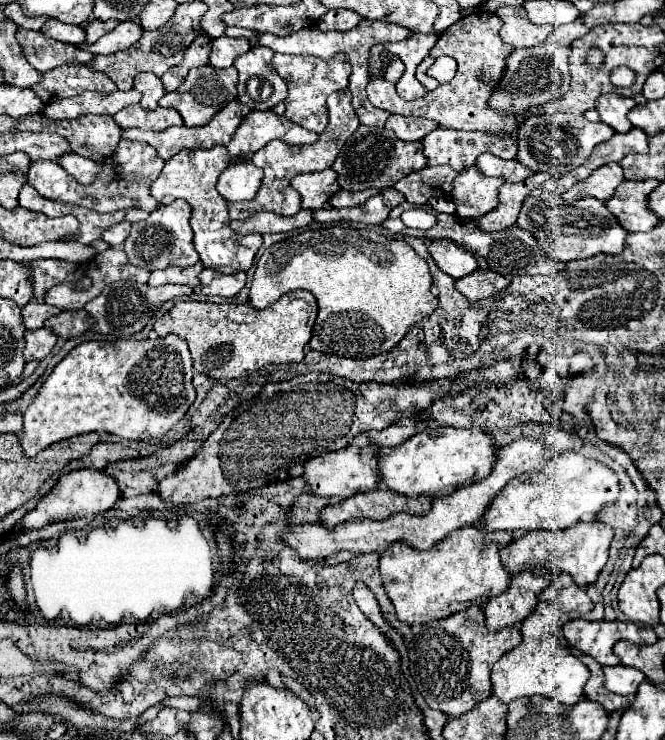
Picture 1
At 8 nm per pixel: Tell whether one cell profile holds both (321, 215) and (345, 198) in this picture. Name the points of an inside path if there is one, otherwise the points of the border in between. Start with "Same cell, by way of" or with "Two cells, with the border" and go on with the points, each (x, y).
Two cells, with the border (330, 207), (342, 209), (365, 204), (367, 199), (378, 195), (380, 190)

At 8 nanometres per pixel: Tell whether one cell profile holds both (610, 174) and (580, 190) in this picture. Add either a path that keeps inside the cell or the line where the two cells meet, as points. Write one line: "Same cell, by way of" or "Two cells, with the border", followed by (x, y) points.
Same cell, by way of (595, 182)

